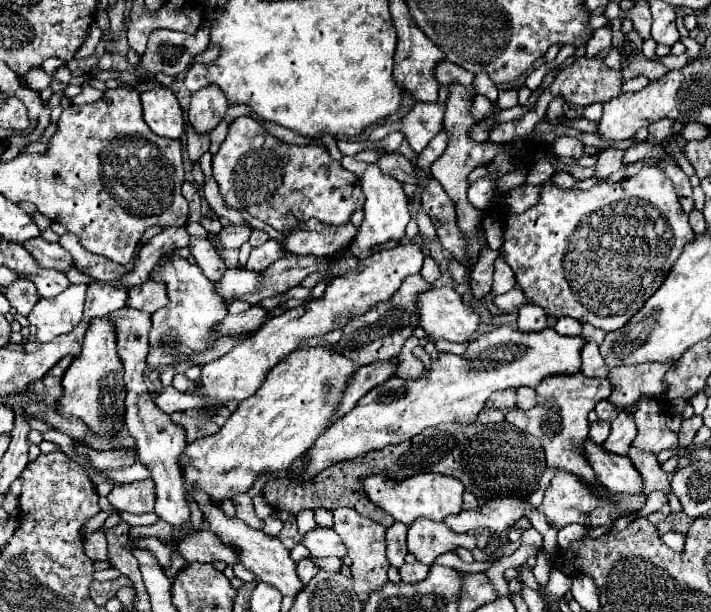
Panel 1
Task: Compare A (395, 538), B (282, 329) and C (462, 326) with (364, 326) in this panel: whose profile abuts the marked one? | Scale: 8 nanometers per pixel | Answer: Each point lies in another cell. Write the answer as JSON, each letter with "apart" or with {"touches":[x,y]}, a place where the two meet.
{"A":"apart","B":{"touches":[379,302]},"C":{"touches":[418,305]}}

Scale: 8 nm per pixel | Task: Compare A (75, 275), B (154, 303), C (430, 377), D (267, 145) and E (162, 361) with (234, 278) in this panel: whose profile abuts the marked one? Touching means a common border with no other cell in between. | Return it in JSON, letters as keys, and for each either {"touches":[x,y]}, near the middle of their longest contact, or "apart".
{"A":"apart","B":"apart","C":"apart","D":"apart","E":{"touches":[217,293]}}

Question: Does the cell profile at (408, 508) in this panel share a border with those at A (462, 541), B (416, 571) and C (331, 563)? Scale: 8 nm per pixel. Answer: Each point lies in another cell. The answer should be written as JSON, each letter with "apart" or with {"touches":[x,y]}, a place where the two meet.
{"A":{"touches":[427,519]},"B":"apart","C":"apart"}

